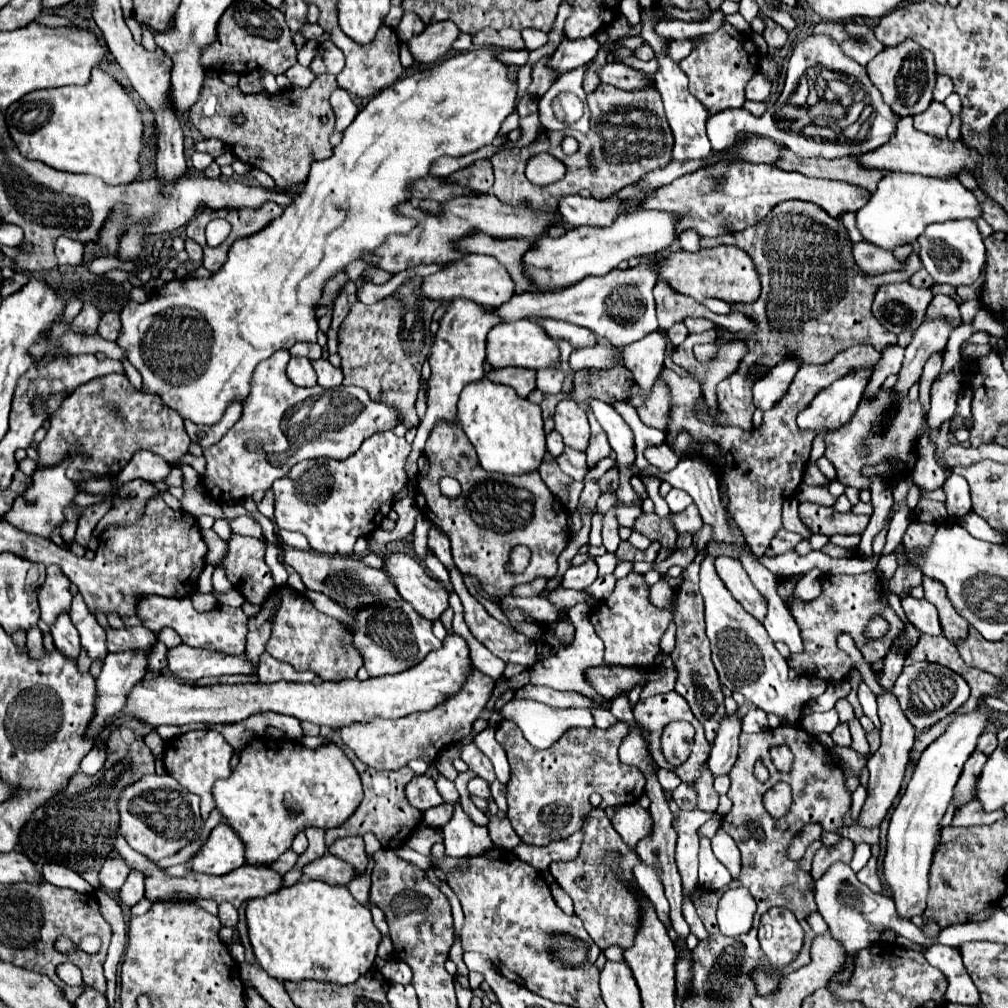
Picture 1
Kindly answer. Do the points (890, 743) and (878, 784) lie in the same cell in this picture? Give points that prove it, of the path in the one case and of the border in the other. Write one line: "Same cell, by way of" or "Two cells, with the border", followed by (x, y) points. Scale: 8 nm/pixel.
Same cell, by way of (889, 764)

